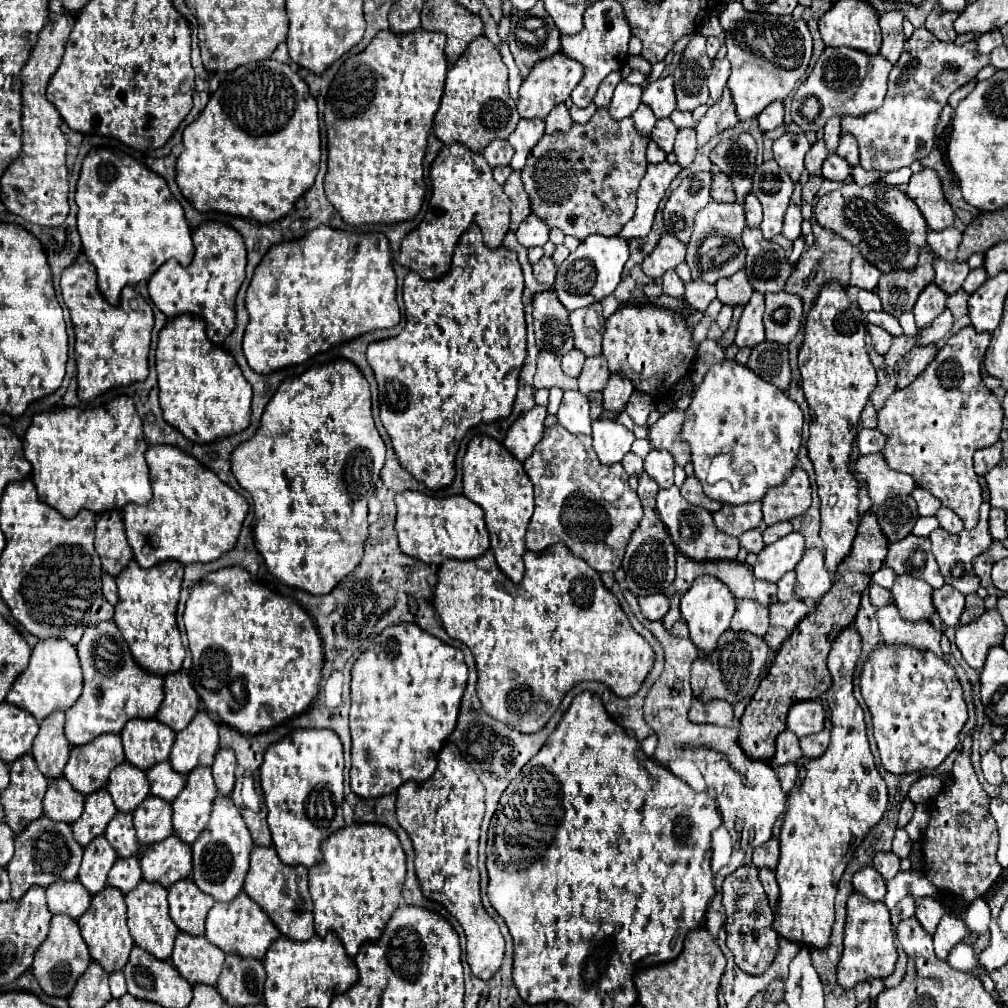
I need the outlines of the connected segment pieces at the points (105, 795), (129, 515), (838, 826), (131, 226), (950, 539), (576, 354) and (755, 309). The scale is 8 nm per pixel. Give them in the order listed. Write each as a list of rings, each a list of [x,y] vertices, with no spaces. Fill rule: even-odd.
[[[106,787],[98,789],[96,793],[86,797],[84,813],[78,819],[78,823],[72,825],[74,839],[82,847],[86,847],[92,839],[96,839],[98,835],[104,835],[104,829],[114,815],[116,815],[116,807],[114,807],[114,801],[112,801],[108,789]]]
[[[150,447],[146,463],[154,495],[150,503],[126,505],[122,511],[126,537],[140,567],[154,567],[162,561],[178,561],[182,565],[206,563],[232,551],[248,513],[246,499],[202,467],[192,455],[176,447]]]
[[[852,627],[844,629],[832,643],[832,649],[828,655],[832,687],[826,693],[830,719],[832,719],[832,741],[822,757],[802,759],[802,763],[796,763],[800,771],[800,779],[788,795],[788,809],[784,815],[784,823],[780,827],[780,859],[776,867],[776,881],[780,887],[780,895],[774,909],[774,915],[776,915],[774,929],[778,931],[778,935],[782,935],[782,939],[794,941],[798,945],[814,947],[814,949],[822,949],[828,945],[832,923],[834,923],[834,895],[836,895],[838,881],[852,853],[864,841],[870,827],[874,827],[882,819],[886,811],[886,803],[888,803],[886,783],[876,771],[874,759],[868,747],[864,713],[852,695],[852,671],[860,657],[860,649],[862,649],[860,635]]]
[[[92,149],[82,163],[82,173],[76,191],[76,205],[78,205],[78,233],[82,237],[84,255],[96,267],[98,289],[110,305],[120,303],[120,291],[126,285],[134,287],[140,281],[148,281],[152,273],[158,267],[162,267],[168,259],[176,259],[178,263],[188,267],[194,257],[192,233],[184,219],[182,205],[170,193],[166,179],[150,171],[146,165],[138,163],[134,157],[128,155],[116,157],[108,149]]]
[[[982,503],[982,507],[980,507],[980,521],[978,521],[978,525],[972,531],[964,529],[964,531],[952,535],[952,533],[946,533],[944,529],[938,527],[938,529],[934,529],[930,533],[932,553],[934,553],[934,557],[936,557],[936,561],[940,565],[940,571],[944,575],[946,583],[954,585],[964,595],[976,593],[978,587],[980,587],[980,581],[978,581],[978,577],[972,571],[972,559],[978,557],[980,553],[984,553],[990,547],[990,543],[992,543],[992,537],[990,537],[990,531],[988,531],[988,511],[990,511],[990,505]]]
[[[572,349],[572,351],[568,351],[568,353],[562,357],[562,371],[564,371],[566,375],[570,375],[570,377],[578,377],[580,371],[582,371],[584,361],[586,361],[584,353],[578,351],[578,349]]]
[[[756,291],[750,303],[744,307],[738,323],[738,333],[734,341],[738,347],[754,347],[764,341],[762,315],[764,315],[764,295]]]

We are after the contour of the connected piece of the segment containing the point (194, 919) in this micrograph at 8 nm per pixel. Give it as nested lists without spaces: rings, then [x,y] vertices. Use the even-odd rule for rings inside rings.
[[[182,879],[168,889],[170,917],[180,927],[180,931],[190,935],[204,935],[206,915],[214,905],[210,895],[198,891],[192,879]]]

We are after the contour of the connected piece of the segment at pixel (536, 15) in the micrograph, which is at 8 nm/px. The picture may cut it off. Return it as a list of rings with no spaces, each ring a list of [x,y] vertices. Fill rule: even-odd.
[[[542,1],[530,11],[512,13],[508,43],[522,77],[526,77],[538,61],[560,51],[560,31],[546,13]]]

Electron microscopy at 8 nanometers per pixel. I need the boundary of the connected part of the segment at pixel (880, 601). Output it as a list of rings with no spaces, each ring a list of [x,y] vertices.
[[[870,583],[870,603],[874,607],[884,607],[890,603],[890,591],[884,587],[878,587],[876,583]]]

